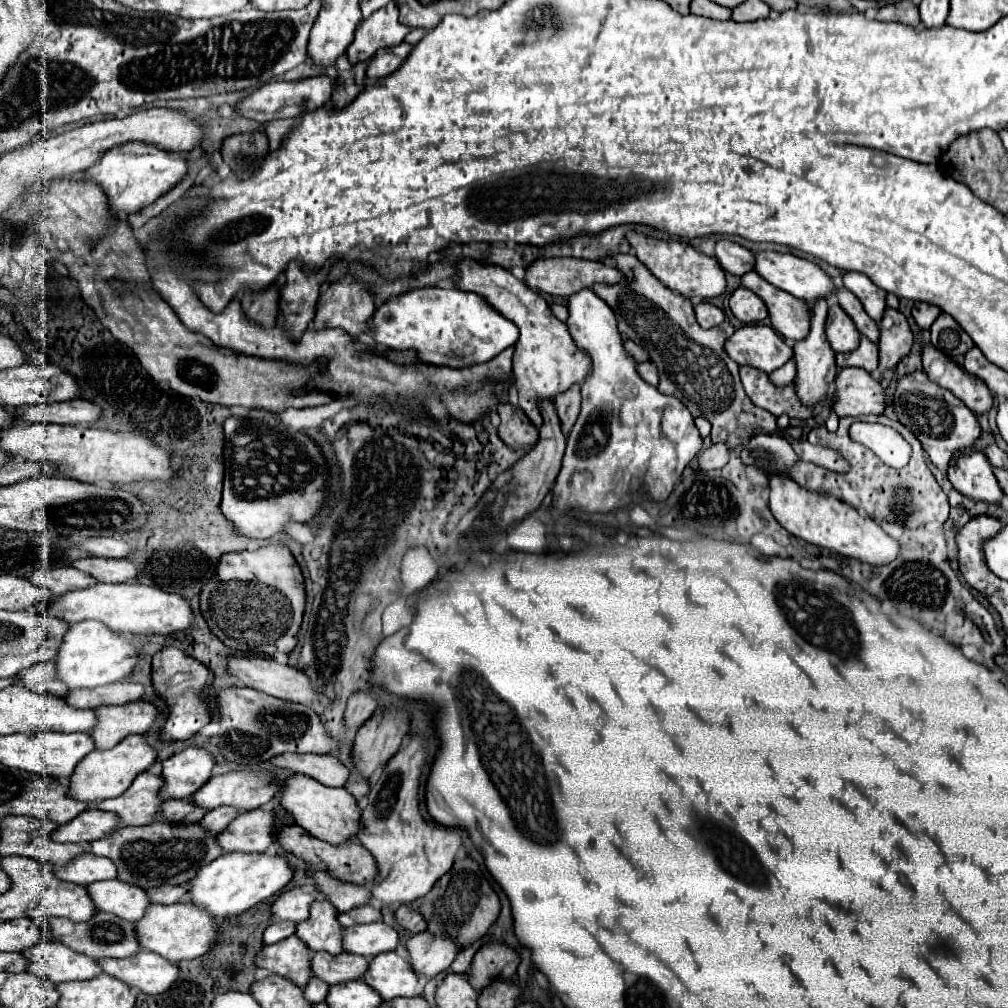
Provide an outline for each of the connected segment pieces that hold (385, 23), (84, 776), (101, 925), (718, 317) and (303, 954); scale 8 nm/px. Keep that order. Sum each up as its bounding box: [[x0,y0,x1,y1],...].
[[346,2,410,64],[70,736,156,802],[46,912,142,958],[694,300,724,328],[256,936,312,986]]

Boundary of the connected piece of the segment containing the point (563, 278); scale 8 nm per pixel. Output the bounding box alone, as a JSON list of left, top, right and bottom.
[524,258,622,298]

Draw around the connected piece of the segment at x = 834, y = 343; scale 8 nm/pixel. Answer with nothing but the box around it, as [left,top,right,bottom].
[826,296,860,352]

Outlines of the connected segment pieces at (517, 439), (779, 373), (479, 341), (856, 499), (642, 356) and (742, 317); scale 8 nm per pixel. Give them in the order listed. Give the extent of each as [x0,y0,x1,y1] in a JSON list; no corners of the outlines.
[[498,404,538,450],[768,360,796,388],[372,288,518,368],[792,416,950,524],[624,340,648,363],[730,288,768,324]]

